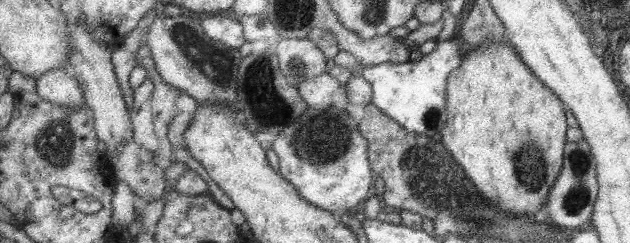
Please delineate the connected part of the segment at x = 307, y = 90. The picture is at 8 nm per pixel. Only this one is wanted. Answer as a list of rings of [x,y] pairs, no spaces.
[[[324,72],[311,79],[300,81],[294,88],[308,107],[324,109],[332,105],[332,92],[340,86],[342,85],[335,78]]]

